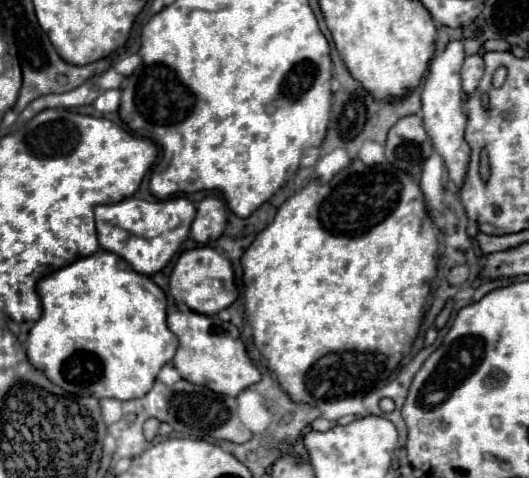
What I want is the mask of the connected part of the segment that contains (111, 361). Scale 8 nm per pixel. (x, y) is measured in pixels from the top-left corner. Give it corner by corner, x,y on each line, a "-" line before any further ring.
97,251
65,269
57,269
37,283
43,315
31,327
27,339
29,363
41,369
49,381
61,385
73,395
137,399
149,393
159,369
169,363
177,351
177,337
167,327
165,293
149,279
134,271
129,264
109,251

